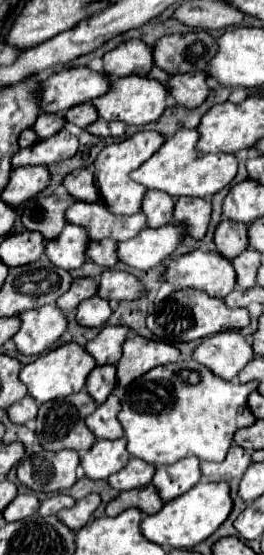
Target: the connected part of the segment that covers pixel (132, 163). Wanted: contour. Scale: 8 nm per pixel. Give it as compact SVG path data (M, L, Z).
M141 131L141 133L135 133L133 137L127 137L119 143L113 143L101 149L101 153L93 163L93 173L99 185L99 193L111 213L135 215L137 211L141 211L141 199L145 197L147 187L141 187L141 183L133 183L133 179L129 179L129 173L141 167L163 143L165 143L165 137L161 133Z

